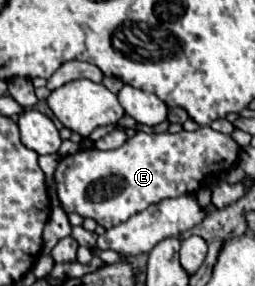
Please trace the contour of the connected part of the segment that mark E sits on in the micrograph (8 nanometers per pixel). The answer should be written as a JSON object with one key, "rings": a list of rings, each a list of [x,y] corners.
{"rings":[[[199,127],[197,131],[179,131],[179,133],[143,133],[137,131],[131,139],[125,141],[119,149],[99,151],[99,149],[81,149],[73,155],[61,157],[55,169],[55,191],[67,213],[79,213],[81,217],[95,219],[101,227],[111,229],[113,225],[127,221],[131,213],[143,211],[147,205],[153,205],[167,197],[179,197],[187,193],[197,193],[205,179],[211,175],[219,175],[235,167],[239,161],[239,145],[231,139],[231,135],[213,131],[211,127]]]}

